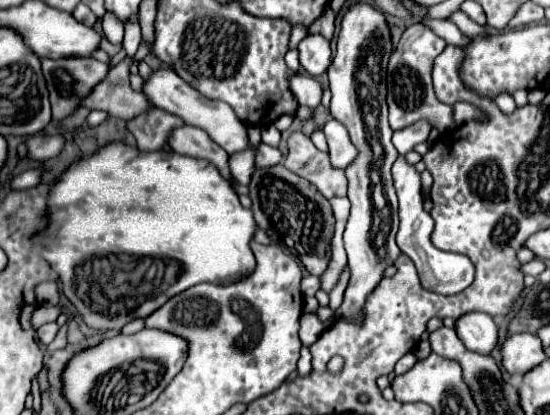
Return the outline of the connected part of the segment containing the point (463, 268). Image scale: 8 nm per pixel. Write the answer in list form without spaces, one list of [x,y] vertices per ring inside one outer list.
[[[397,157],[391,173],[393,173],[395,191],[399,197],[399,233],[397,233],[399,249],[413,259],[413,263],[419,271],[419,277],[421,277],[421,285],[425,289],[441,293],[441,295],[455,295],[455,293],[463,291],[465,287],[469,287],[473,283],[473,277],[475,277],[473,263],[465,255],[447,253],[447,251],[435,249],[435,245],[431,245],[431,233],[433,233],[435,223],[431,221],[431,215],[423,209],[421,175],[417,173],[417,169],[413,165],[409,165],[405,161],[405,157]]]

